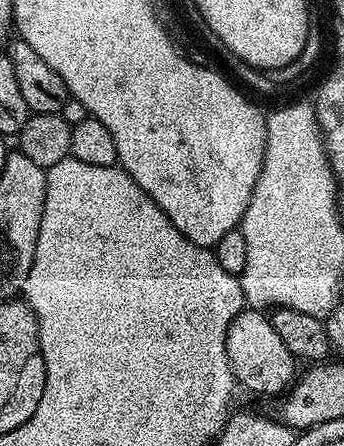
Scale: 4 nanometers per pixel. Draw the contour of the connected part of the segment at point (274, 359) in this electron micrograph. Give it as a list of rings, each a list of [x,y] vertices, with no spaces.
[[[246,307],[236,317],[228,333],[228,358],[237,382],[260,397],[276,397],[292,388],[297,376],[298,358],[282,343],[271,320],[261,310]]]

